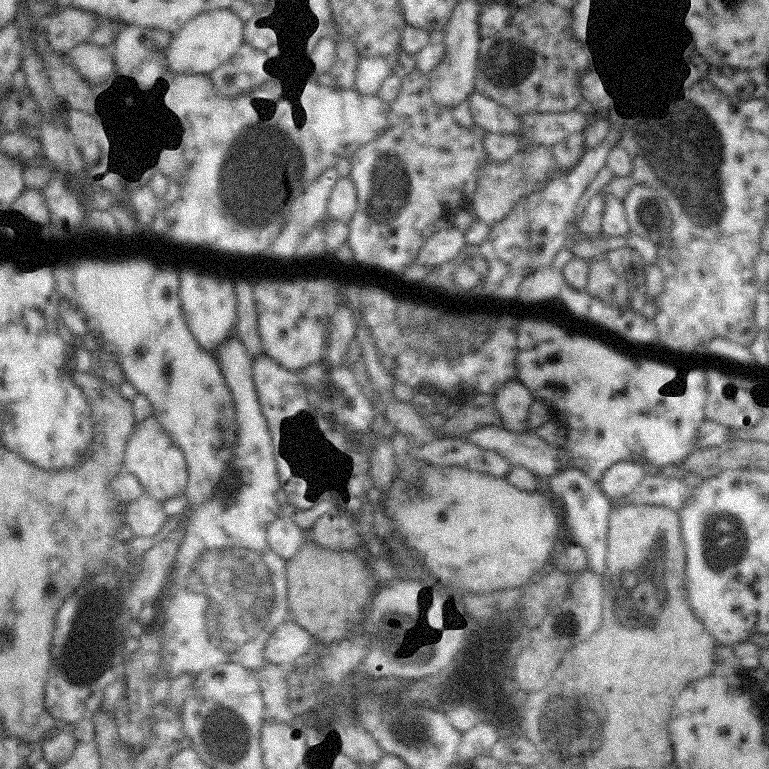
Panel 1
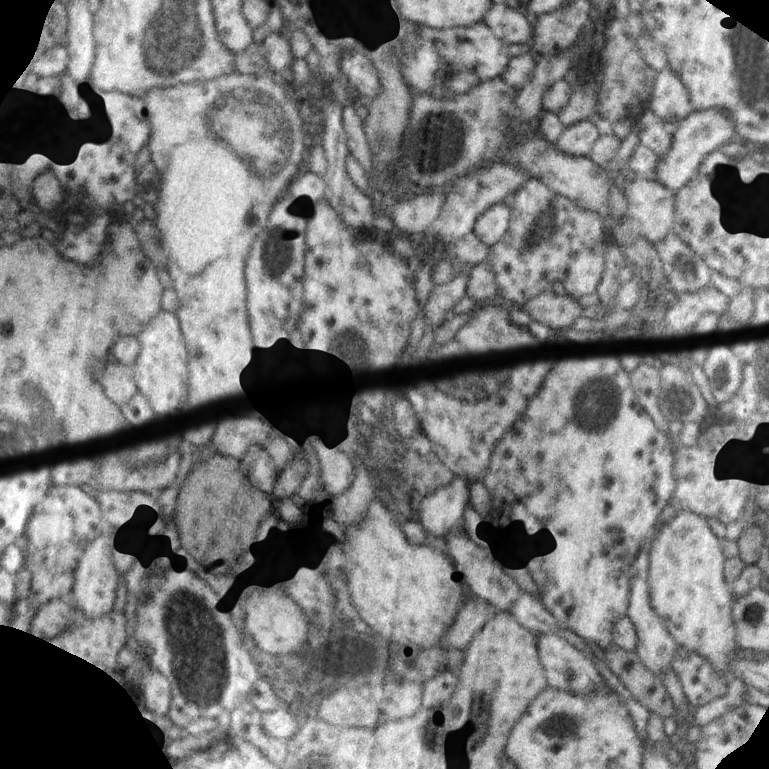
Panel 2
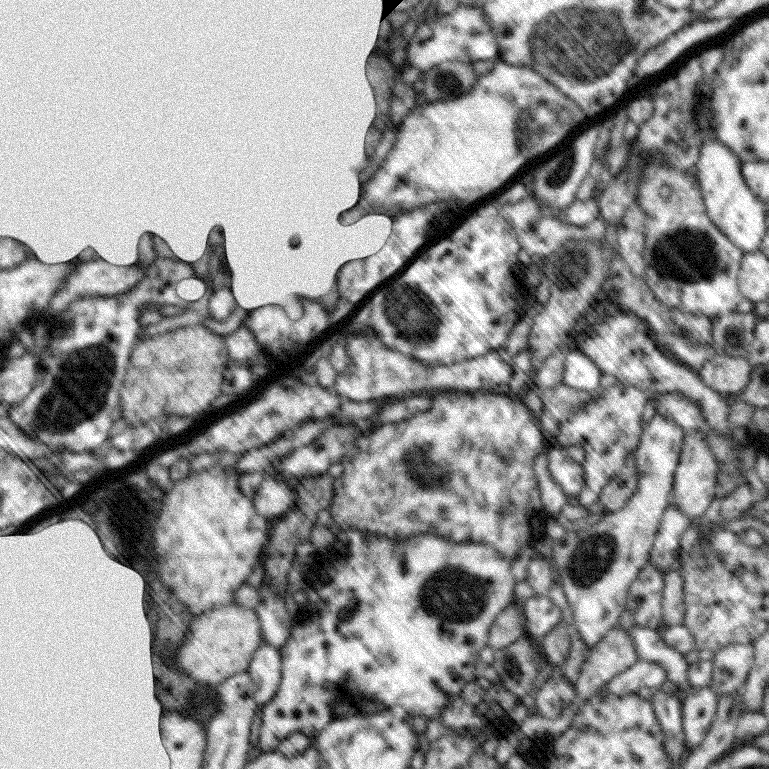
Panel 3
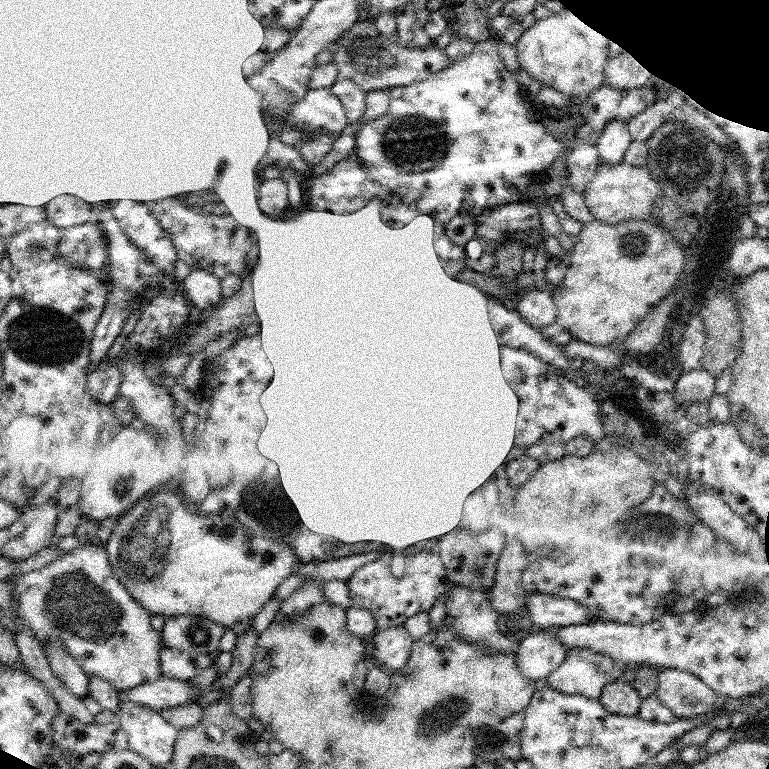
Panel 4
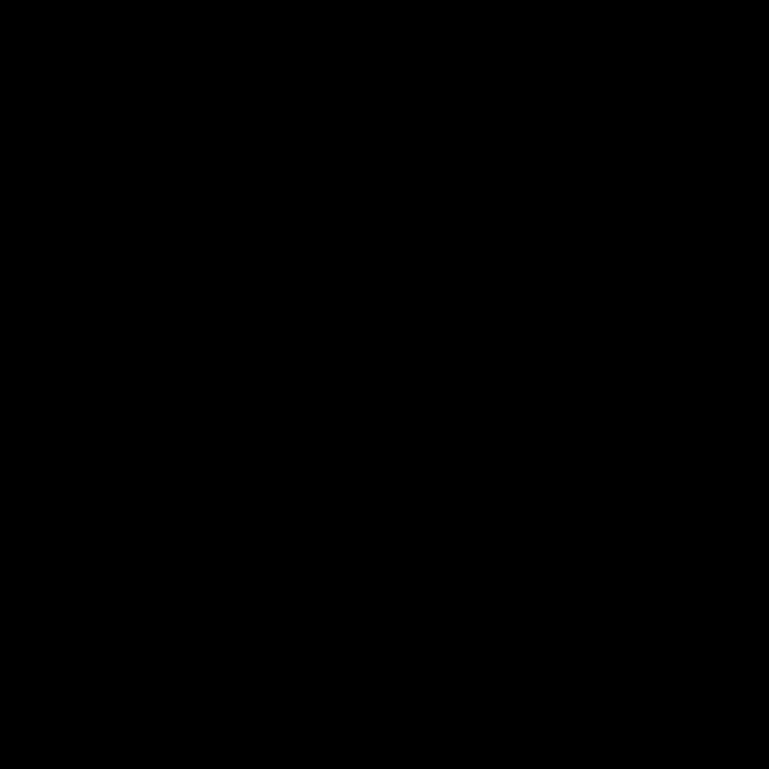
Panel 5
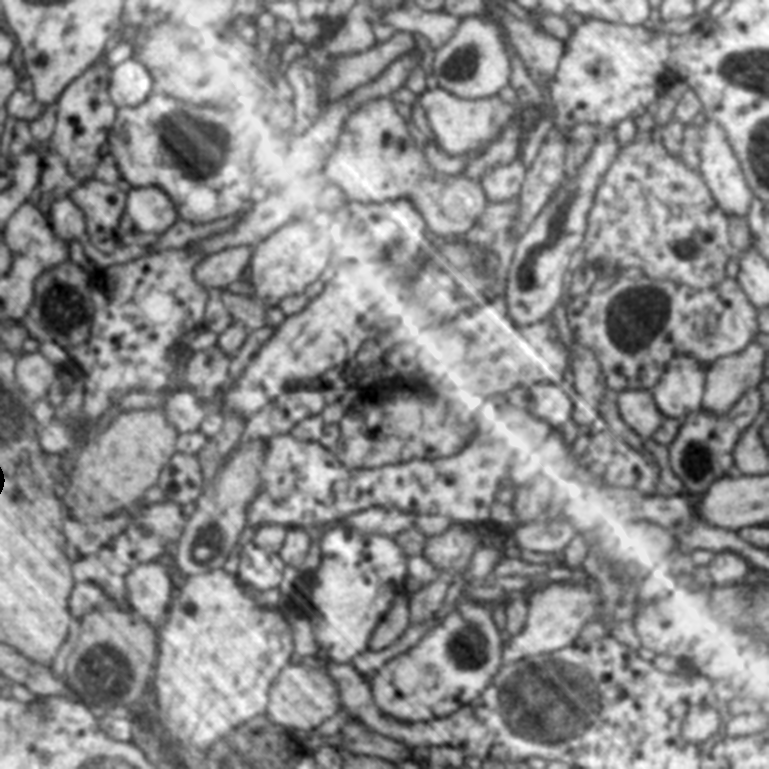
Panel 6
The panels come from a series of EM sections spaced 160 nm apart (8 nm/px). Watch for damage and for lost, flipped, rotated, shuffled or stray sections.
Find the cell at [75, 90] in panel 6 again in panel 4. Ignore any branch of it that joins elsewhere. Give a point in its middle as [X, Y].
[571, 740]

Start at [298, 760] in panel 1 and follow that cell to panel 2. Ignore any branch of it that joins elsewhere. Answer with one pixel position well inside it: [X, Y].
[94, 592]

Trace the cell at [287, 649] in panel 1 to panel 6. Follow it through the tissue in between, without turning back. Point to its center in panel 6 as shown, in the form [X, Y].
[152, 210]

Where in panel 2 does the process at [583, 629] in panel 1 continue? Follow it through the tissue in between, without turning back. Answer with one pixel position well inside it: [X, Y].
[408, 702]

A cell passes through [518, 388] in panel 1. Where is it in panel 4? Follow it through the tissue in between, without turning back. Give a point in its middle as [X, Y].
[537, 308]

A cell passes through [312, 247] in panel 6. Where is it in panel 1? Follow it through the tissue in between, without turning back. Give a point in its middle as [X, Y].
[162, 467]

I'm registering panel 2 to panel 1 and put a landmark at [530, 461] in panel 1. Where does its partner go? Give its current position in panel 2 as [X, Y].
[436, 537]

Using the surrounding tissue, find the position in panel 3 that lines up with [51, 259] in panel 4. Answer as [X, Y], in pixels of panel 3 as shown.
[721, 337]

